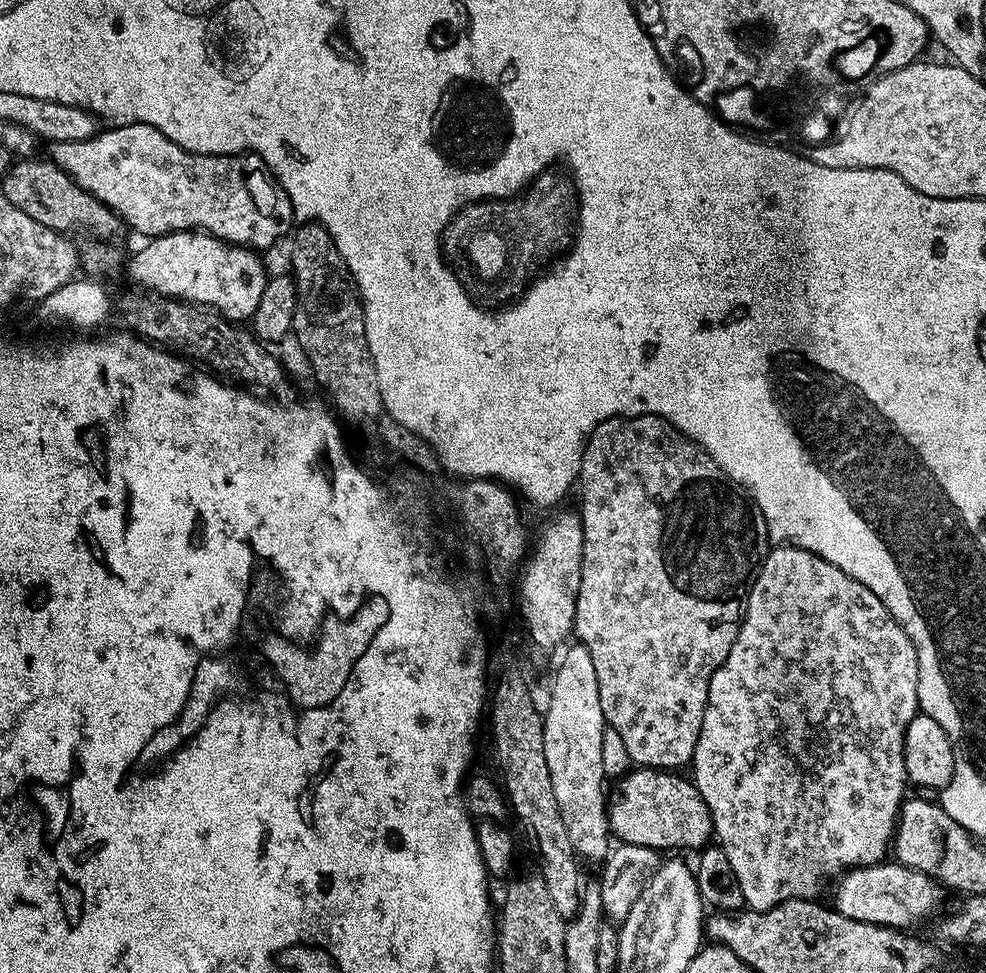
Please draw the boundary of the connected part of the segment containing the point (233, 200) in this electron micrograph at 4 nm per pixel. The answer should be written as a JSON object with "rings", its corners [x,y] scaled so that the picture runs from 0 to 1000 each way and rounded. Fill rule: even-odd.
{"rings":[[[119,127],[109,134],[111,136],[98,135],[96,140],[81,146],[52,149],[51,163],[83,195],[116,216],[129,233],[131,230],[146,245],[167,243],[170,238],[209,236],[212,243],[219,243],[222,247],[265,257],[293,242],[298,230],[294,206],[286,191],[276,184],[276,178],[264,160],[256,156],[241,156],[237,160],[190,156],[185,154],[185,150],[172,146],[168,138],[147,127]]]}

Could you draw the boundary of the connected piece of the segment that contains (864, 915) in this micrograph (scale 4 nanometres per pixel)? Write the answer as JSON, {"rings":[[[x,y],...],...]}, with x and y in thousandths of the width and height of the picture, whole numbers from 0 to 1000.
{"rings":[[[908,886],[862,892],[847,909],[848,918],[845,919],[843,928],[850,939],[870,948],[892,950],[896,954],[910,956],[925,956],[928,955],[925,954],[928,950],[933,950],[936,946],[944,947],[954,936],[952,933],[956,931],[959,920],[959,914],[953,905]]]}

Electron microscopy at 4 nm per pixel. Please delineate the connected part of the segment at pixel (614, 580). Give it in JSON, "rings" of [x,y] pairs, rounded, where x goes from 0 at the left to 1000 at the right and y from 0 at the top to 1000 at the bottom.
{"rings":[[[624,428],[608,436],[592,456],[587,502],[590,586],[580,644],[583,657],[592,662],[594,668],[598,668],[598,677],[602,679],[602,690],[606,693],[606,717],[611,721],[614,745],[627,750],[642,786],[674,791],[693,790],[693,785],[694,788],[701,786],[702,776],[708,767],[708,754],[712,750],[712,738],[718,725],[720,697],[724,689],[736,680],[736,672],[740,672],[740,664],[744,664],[759,616],[759,605],[780,562],[777,536],[771,526],[765,525],[758,505],[736,488],[719,465],[669,428]]]}

